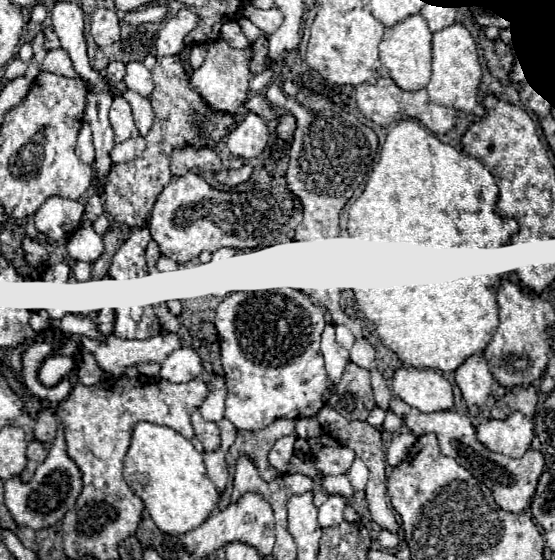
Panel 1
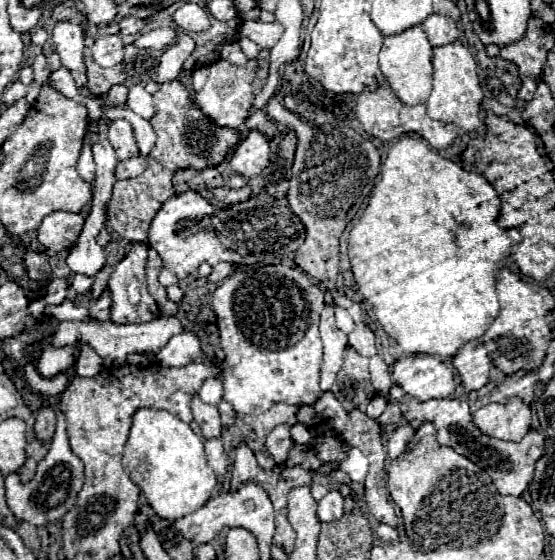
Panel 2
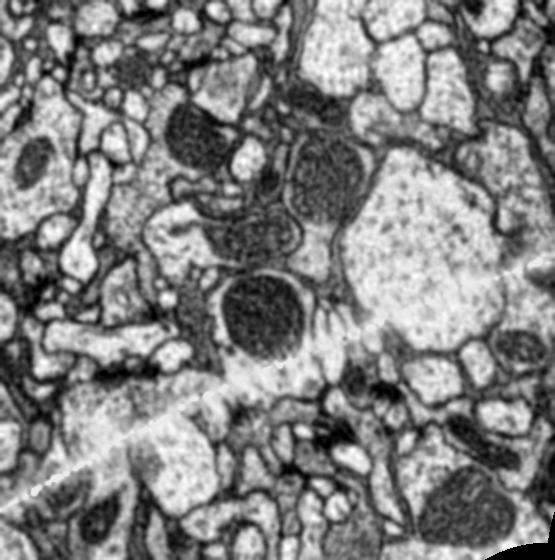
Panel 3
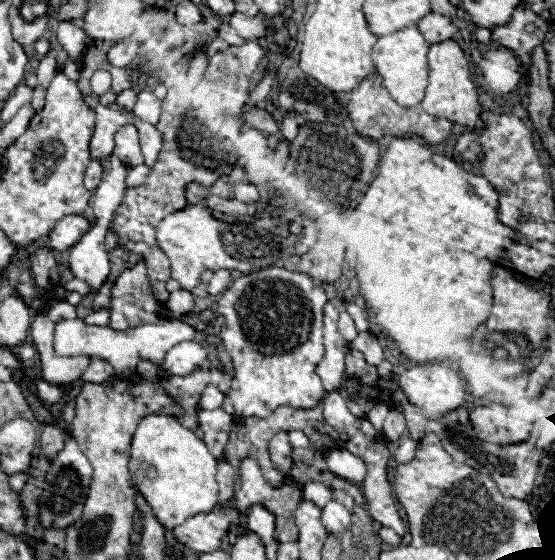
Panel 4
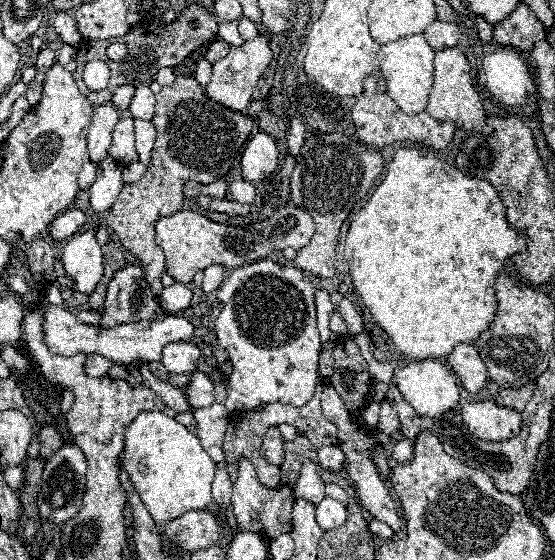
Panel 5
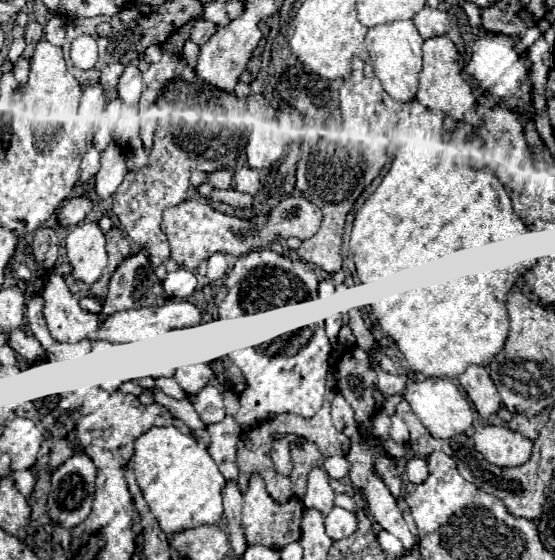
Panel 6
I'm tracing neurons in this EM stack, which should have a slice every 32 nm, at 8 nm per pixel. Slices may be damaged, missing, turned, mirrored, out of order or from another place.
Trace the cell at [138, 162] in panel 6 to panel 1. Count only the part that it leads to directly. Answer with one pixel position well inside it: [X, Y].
[129, 150]

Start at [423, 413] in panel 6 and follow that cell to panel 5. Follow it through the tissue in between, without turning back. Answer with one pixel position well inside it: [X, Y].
[426, 385]

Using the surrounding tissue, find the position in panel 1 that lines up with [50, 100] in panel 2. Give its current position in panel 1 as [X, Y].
[49, 79]

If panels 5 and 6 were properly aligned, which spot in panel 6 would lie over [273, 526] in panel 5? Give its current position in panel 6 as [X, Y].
[283, 536]

